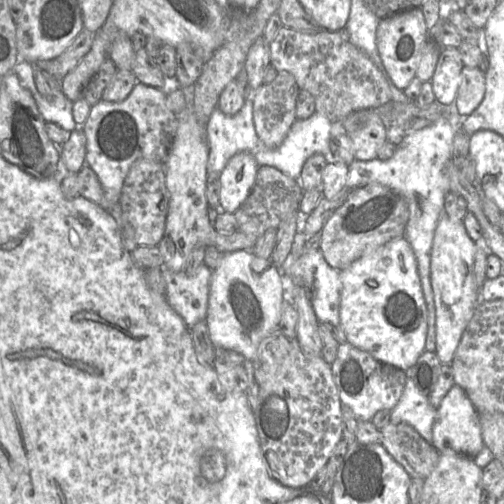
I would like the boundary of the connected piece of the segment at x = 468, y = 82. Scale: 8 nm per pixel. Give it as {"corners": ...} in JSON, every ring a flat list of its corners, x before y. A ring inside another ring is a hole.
{"corners":[[464,66,454,105,462,119,469,116,485,95,485,73,479,67]]}

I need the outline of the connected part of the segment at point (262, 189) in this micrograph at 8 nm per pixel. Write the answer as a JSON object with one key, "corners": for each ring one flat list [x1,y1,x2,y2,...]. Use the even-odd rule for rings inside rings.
{"corners":[[259,166,255,184,246,201,236,211,239,231,255,241,268,229,277,229,288,213,299,210,303,196,299,180,294,180,272,166]]}

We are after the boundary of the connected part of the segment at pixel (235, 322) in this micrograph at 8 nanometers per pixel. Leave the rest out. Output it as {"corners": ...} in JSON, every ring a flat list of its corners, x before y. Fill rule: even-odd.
{"corners":[[249,250,224,253,221,264,212,271,206,322,215,348,233,350,253,360,261,342,278,329,281,320,283,285,278,268,269,259,262,259]]}

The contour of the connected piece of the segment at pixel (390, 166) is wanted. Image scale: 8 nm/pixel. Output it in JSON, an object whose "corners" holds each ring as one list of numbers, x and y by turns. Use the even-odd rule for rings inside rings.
{"corners":[[440,118,424,128,407,132,396,146,393,156,388,160,377,158,368,161,353,160,348,166,345,188,352,190,371,183,387,186,405,199,409,219,406,224,405,237,411,245,418,266,418,273,427,307,428,330,425,350,436,350,436,310,430,279,431,249,434,233,439,219,444,214,446,195,451,191,446,178,446,164,452,161,453,138,460,127,452,127,446,118]]}

